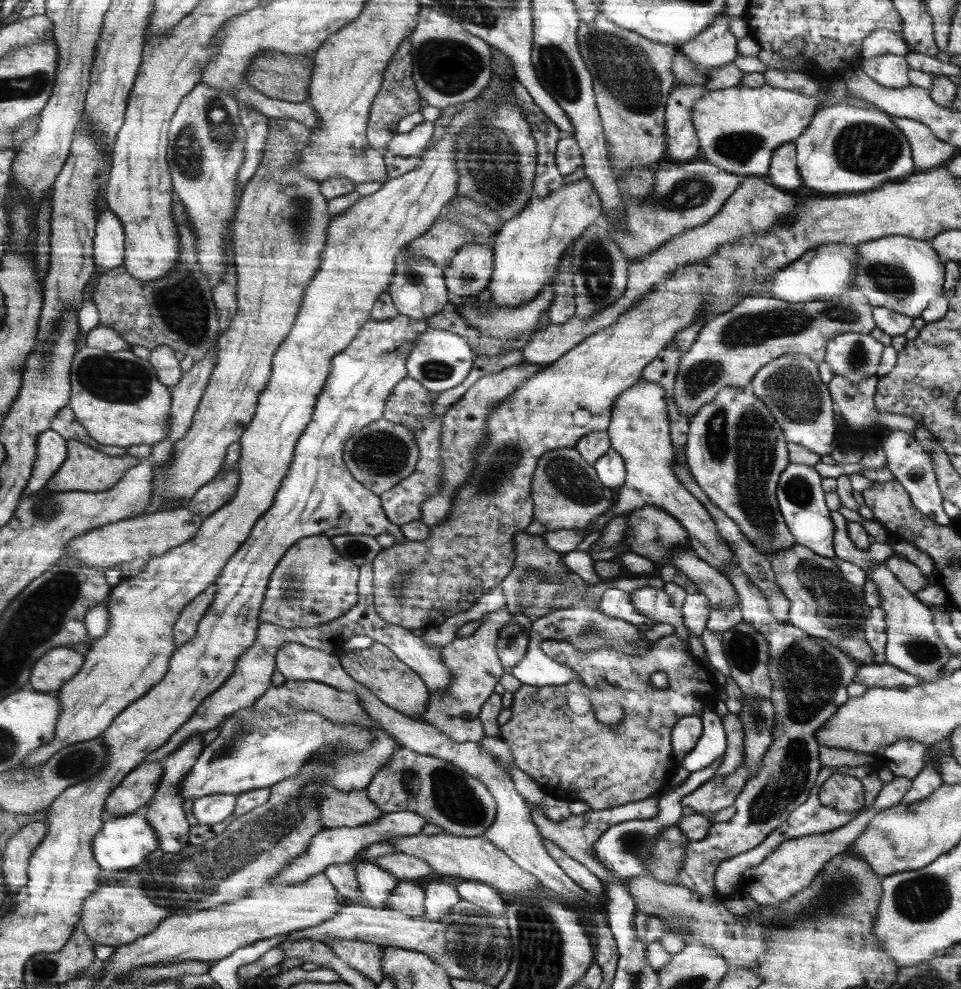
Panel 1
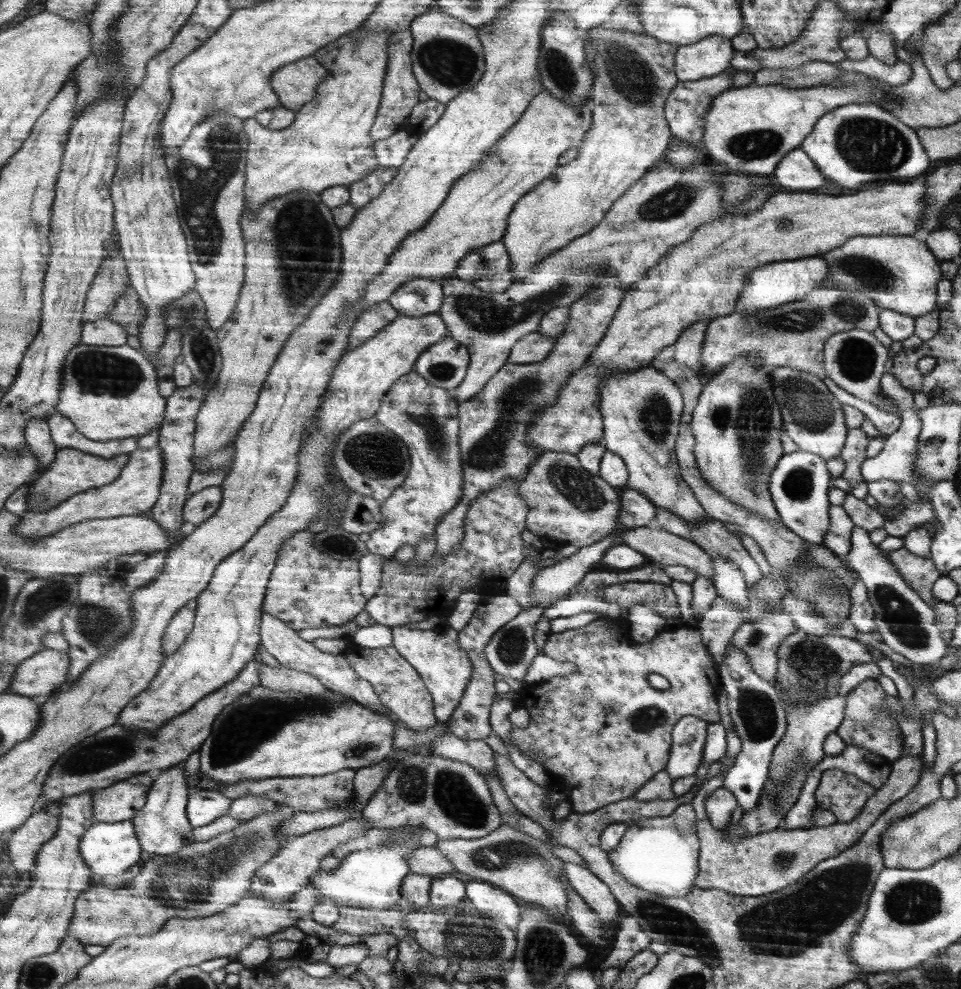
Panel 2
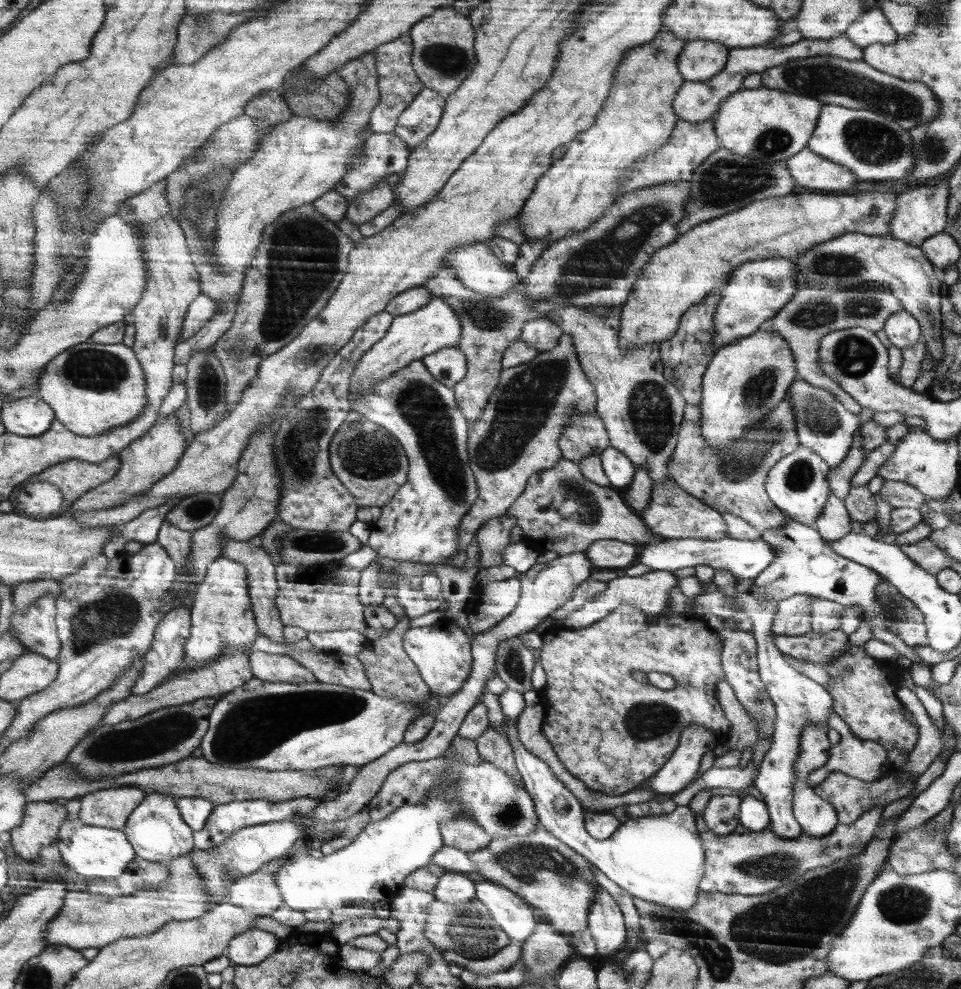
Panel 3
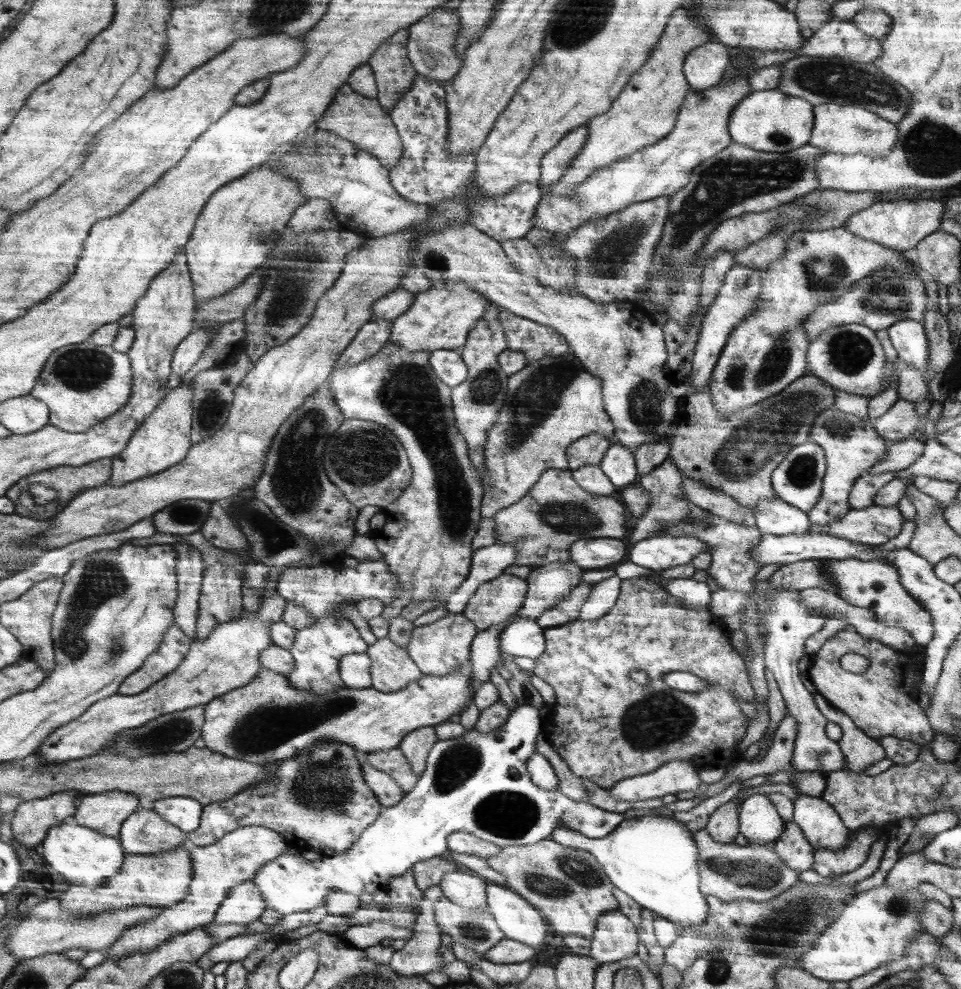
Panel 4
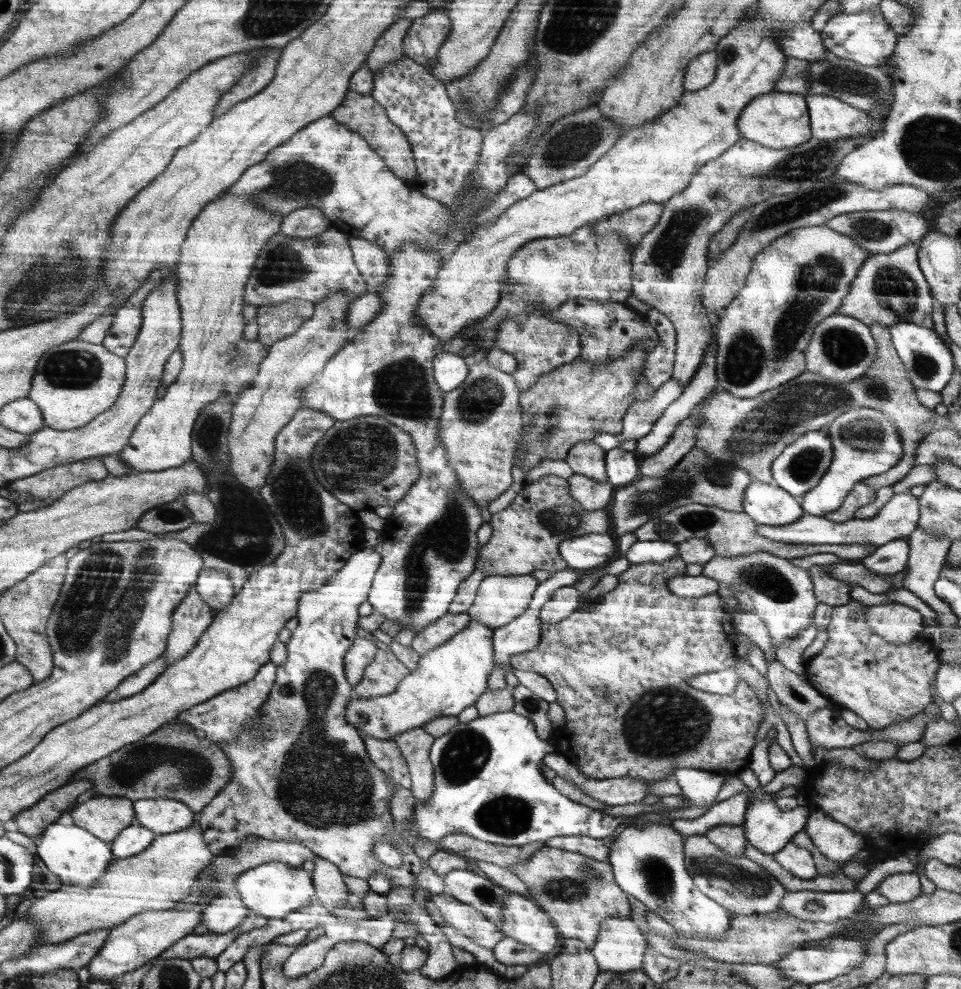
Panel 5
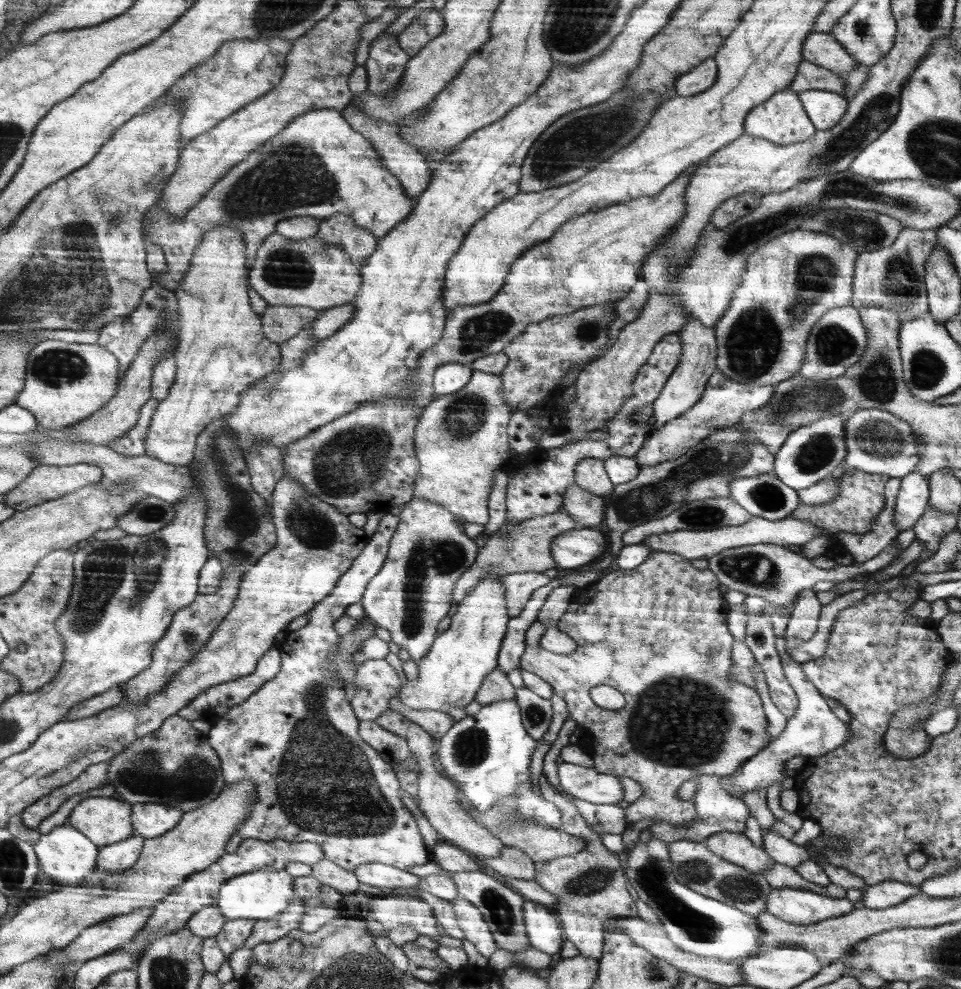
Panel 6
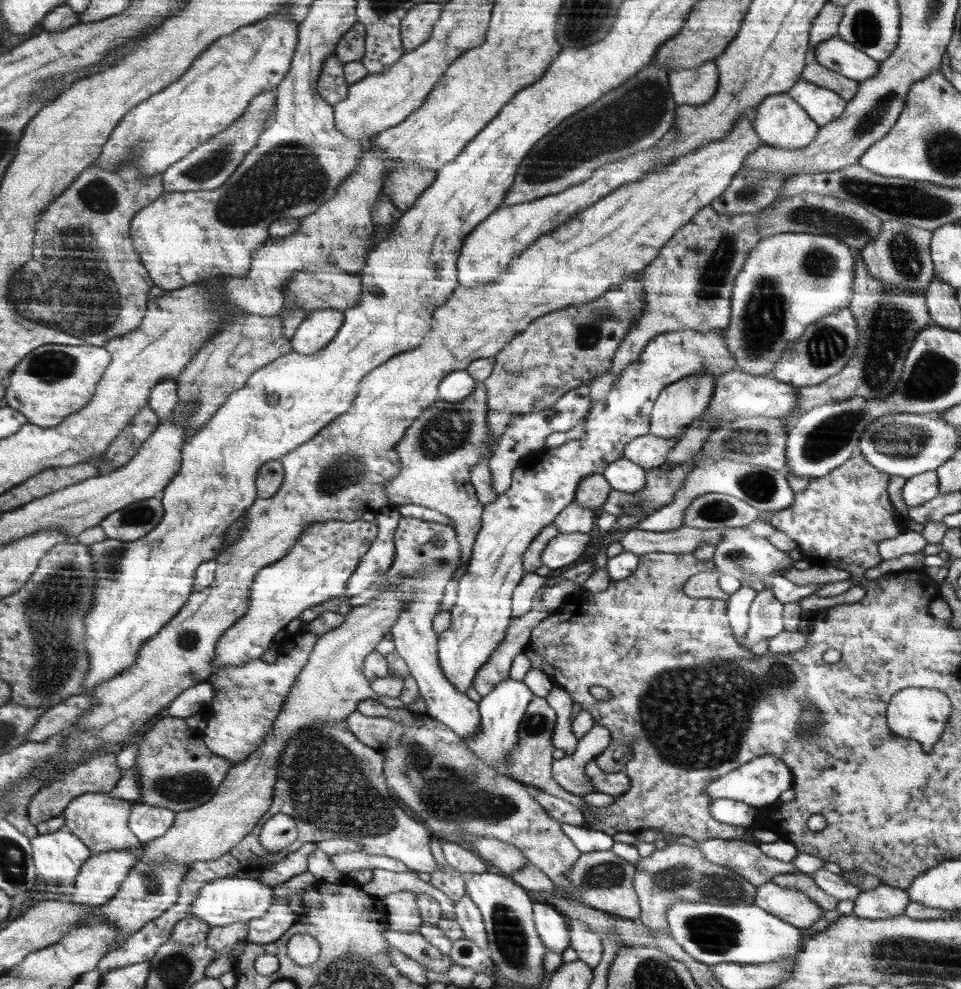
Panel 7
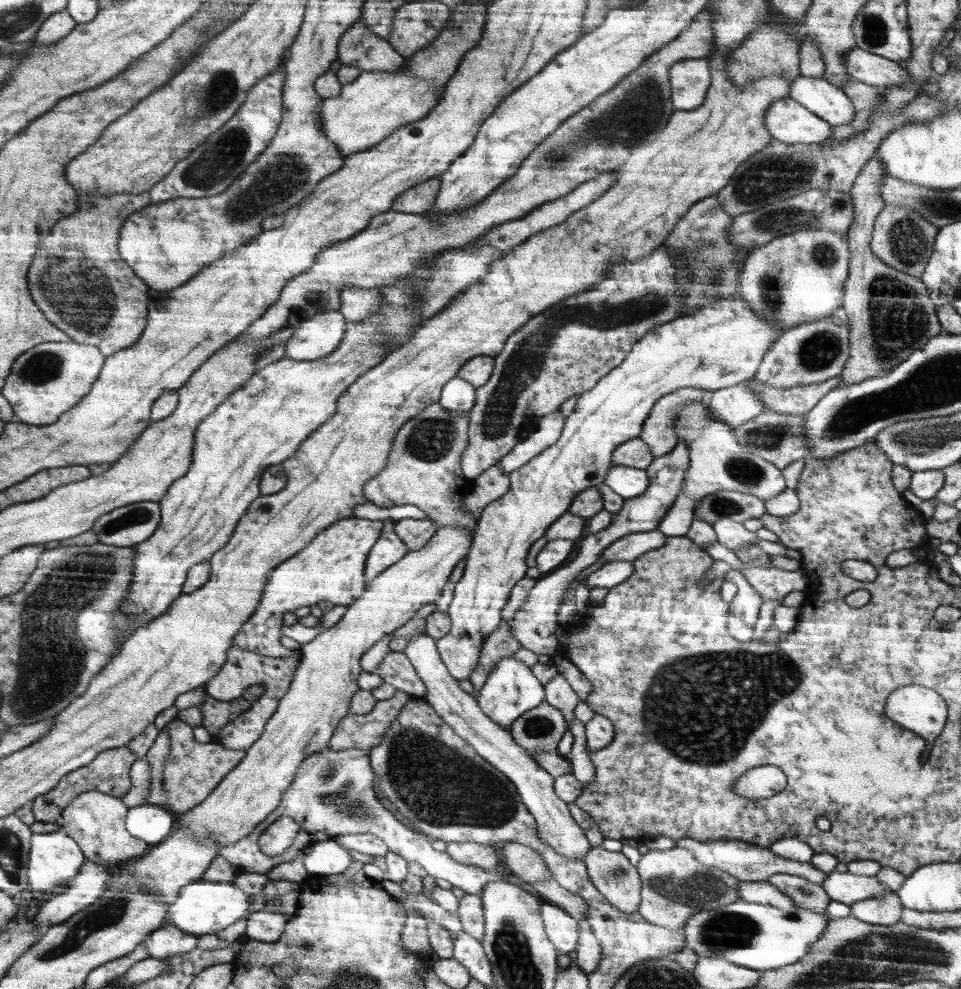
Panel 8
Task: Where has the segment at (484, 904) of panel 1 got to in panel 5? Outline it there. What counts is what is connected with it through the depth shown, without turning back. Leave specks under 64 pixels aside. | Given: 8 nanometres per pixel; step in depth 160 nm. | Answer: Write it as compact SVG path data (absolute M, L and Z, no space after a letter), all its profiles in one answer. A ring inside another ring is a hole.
M508 892L506 903L503 906L503 923L499 926L505 937L513 938L518 942L530 945L534 950L546 954L558 942L558 929L555 927L551 915L544 909L538 908L530 902L528 896Z

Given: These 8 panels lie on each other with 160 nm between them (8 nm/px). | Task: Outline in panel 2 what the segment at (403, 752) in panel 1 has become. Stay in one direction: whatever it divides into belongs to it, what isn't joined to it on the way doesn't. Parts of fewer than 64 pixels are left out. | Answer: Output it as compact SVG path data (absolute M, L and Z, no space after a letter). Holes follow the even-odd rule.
M402 753L360 814L368 829L424 826L439 840L484 838L503 825L484 776L466 762L432 754Z

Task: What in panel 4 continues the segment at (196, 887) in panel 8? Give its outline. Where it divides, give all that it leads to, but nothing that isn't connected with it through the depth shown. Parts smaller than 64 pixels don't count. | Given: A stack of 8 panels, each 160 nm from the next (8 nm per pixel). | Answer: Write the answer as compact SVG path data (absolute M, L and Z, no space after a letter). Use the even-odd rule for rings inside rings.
M525 704L518 706L509 716L505 726L497 728L492 732L487 732L482 734L478 732L476 727L472 730L466 730L462 736L457 736L456 738L449 738L448 740L440 740L435 743L435 746L431 748L430 754L427 756L426 766L424 772L419 776L419 782L416 783L415 788L410 792L407 792L400 802L393 804L389 807L383 807L382 814L380 814L379 819L375 823L364 830L363 834L359 836L358 842L354 846L350 847L347 851L340 854L335 854L332 856L323 857L318 860L309 861L302 855L302 849L298 853L282 853L278 858L267 862L258 870L254 875L252 880L255 885L260 889L262 898L266 901L266 906L268 909L275 910L277 913L287 915L293 912L307 911L316 907L325 906L325 898L334 889L341 890L342 892L347 892L348 894L353 894L354 896L360 896L363 892L368 894L374 894L380 888L386 889L387 884L391 882L391 878L400 875L404 875L408 870L411 870L416 863L420 863L422 860L432 859L438 856L445 856L449 848L447 847L447 839L450 838L452 834L458 831L466 831L484 839L485 841L490 841L501 847L511 847L516 845L527 845L532 843L539 843L541 840L550 838L552 831L556 828L570 828L576 829L578 832L584 833L584 836L595 838L604 838L611 834L620 824L626 821L623 813L620 812L610 812L607 809L598 808L596 805L590 804L589 802L572 800L571 797L564 796L558 790L544 790L543 788L538 788L534 781L531 779L530 772L527 771L527 760L531 758L532 755L536 754L536 743L538 743L538 736L540 732L543 732L543 723L545 720L540 714L540 709L536 708L534 705Z

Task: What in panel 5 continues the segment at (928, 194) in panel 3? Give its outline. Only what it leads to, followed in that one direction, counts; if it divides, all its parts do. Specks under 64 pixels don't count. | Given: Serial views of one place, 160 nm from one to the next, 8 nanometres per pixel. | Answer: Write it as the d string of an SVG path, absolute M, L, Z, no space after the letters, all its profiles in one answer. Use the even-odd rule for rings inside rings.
M876 210L859 211L835 216L824 225L836 229L836 232L844 233L852 237L853 241L860 244L868 252L869 256L894 252L909 242L920 242L928 232L926 218L918 213L906 212L906 210Z

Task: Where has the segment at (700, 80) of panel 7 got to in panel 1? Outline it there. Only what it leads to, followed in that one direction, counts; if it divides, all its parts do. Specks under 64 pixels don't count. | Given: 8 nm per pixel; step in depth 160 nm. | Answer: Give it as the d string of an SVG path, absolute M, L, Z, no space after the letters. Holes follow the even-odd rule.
M720 15L693 40L680 46L696 68L720 68L739 57L738 40L730 31L728 15Z

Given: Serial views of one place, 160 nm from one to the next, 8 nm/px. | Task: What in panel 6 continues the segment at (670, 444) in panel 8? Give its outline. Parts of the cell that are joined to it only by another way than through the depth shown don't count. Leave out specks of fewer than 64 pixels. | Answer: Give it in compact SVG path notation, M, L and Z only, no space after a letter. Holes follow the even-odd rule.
M690 316L683 330L678 332L683 338L682 359L678 366L672 371L666 386L663 387L658 399L655 399L652 414L651 431L660 430L666 423L678 418L683 412L690 410L703 396L712 374L718 370L715 359L718 358L718 338L715 329L705 327L698 319Z

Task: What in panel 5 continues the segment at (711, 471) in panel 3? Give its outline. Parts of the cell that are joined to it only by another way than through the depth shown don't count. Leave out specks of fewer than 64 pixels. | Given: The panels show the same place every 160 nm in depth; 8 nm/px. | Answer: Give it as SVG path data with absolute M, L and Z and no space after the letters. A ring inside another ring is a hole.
M875 322L872 324L872 332L876 332L875 344L880 344L880 360L876 360L876 368L872 368L872 372L852 382L831 383L806 370L796 379L755 397L735 397L731 393L716 390L697 410L701 423L697 426L694 447L727 466L743 468L752 481L773 482L772 463L797 438L807 432L826 428L836 417L851 408L875 408L899 427L904 455L887 473L869 476L863 482L877 491L902 480L916 466L916 447L924 436L932 432L929 428L936 412L919 403L915 385L907 376L907 369L891 340L891 329Z

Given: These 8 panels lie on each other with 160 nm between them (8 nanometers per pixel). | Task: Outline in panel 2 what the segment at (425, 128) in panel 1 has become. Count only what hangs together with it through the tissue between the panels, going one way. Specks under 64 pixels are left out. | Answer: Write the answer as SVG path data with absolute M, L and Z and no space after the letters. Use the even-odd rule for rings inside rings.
M401 129L388 139L376 141L376 156L379 158L380 164L385 167L400 168L402 163L406 162L411 148L419 142L419 138L419 136L412 136L412 133Z

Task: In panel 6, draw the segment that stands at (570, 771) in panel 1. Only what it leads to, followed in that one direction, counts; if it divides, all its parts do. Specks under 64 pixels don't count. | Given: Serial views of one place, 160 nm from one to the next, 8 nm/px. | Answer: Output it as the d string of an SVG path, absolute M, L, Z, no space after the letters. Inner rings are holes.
M654 551L640 566L630 570L616 568L612 572L604 574L598 582L592 584L592 588L590 588L590 585L582 587L586 590L596 591L594 599L586 602L586 610L585 608L578 608L576 612L564 613L556 624L560 632L567 634L572 640L576 641L577 647L572 654L556 654L544 650L539 645L539 640L546 632L547 626L542 625L540 622L534 622L525 632L525 649L521 657L520 668L540 676L552 686L554 695L566 701L567 711L572 720L577 725L583 725L586 730L587 751L592 757L593 769L607 775L632 778L642 787L644 791L642 796L636 801L630 802L630 805L625 808L626 819L624 819L624 822L627 826L634 825L642 819L650 817L655 818L655 823L666 822L666 824L672 824L672 826L678 826L678 828L680 826L690 826L692 822L698 822L700 816L695 804L691 800L679 798L679 788L687 780L695 779L703 774L717 774L721 777L732 774L742 762L746 762L748 758L756 757L756 754L759 754L766 744L770 744L768 743L768 734L766 734L768 720L766 720L764 710L762 710L763 704L759 692L750 685L730 679L731 666L734 664L733 660L730 660L730 652L733 652L732 635L728 632L726 612L718 612L724 606L719 590L721 585L708 568L704 570L696 569L691 562L688 558L680 556L680 554ZM602 684L618 690L623 695L625 705L622 708L606 710L593 702L590 690Z

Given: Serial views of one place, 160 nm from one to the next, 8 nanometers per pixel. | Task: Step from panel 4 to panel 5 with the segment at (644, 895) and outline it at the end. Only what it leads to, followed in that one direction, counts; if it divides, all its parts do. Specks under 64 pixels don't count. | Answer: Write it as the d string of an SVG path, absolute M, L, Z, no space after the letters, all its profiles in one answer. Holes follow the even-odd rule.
M635 822L624 828L613 839L607 860L614 869L615 883L640 900L649 912L657 914L661 921L671 924L678 936L685 939L724 939L725 932L731 927L730 912L702 894L696 886L686 867L685 839L669 826L639 825Z

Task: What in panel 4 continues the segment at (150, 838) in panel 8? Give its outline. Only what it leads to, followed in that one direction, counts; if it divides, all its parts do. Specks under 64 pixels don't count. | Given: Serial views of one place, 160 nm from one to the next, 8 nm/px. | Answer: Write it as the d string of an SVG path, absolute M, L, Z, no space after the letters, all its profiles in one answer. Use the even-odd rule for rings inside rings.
M172 796L154 801L151 806L166 820L180 827L185 834L196 831L202 822L203 804L187 796Z

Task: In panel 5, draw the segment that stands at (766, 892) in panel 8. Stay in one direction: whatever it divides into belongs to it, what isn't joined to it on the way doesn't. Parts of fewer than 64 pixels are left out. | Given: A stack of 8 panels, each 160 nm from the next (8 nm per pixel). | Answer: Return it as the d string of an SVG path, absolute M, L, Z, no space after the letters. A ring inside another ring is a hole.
M790 891L779 904L788 916L812 922L848 919L863 906L864 895L853 891Z

